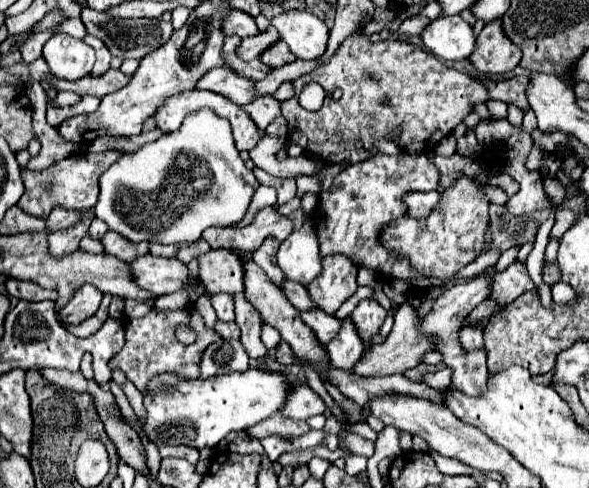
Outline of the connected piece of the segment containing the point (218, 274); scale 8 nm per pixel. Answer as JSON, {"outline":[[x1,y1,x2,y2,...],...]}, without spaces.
{"outline":[[211,249,199,257,199,277,207,295,215,293,243,293,245,265,243,255,233,249]]}

